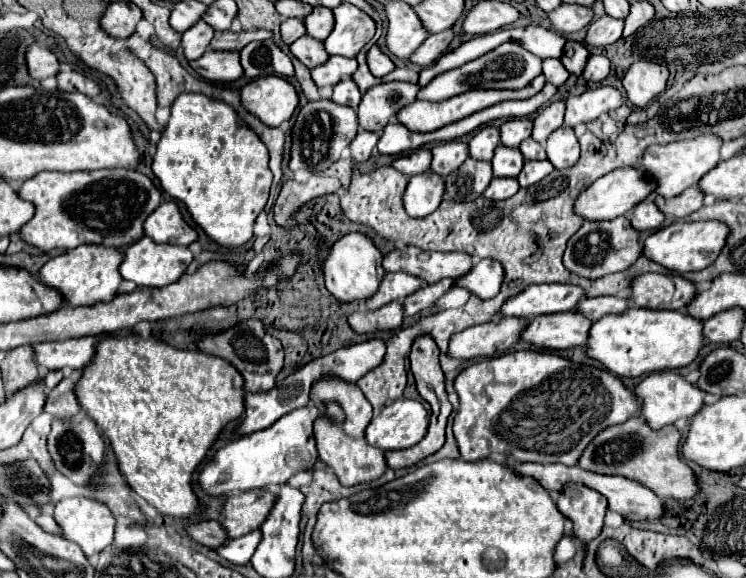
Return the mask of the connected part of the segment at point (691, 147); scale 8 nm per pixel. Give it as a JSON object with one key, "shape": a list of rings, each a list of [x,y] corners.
{"shape":[[[702,134],[694,140],[682,140],[682,142],[672,142],[672,144],[652,144],[646,148],[642,156],[642,170],[646,176],[656,182],[656,194],[664,198],[674,198],[680,192],[684,192],[690,186],[696,186],[700,178],[710,172],[718,162],[720,162],[720,146],[722,140],[712,134]]]}

